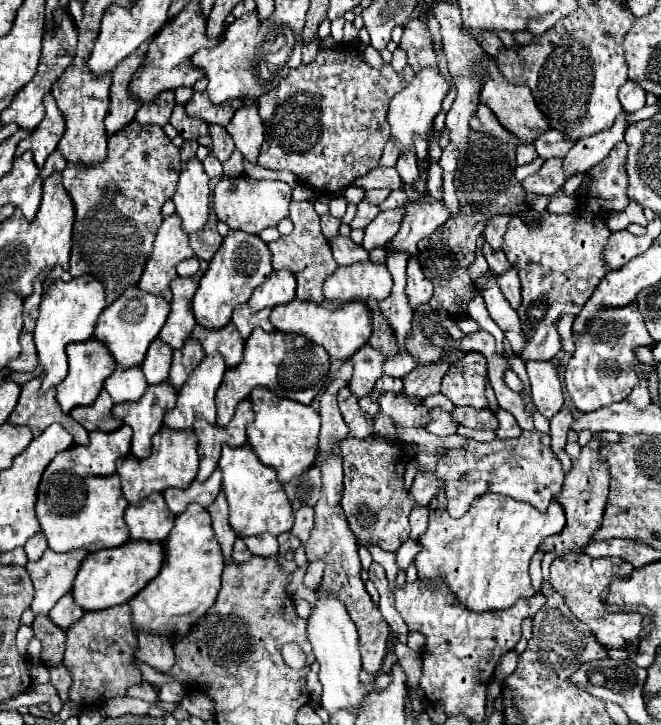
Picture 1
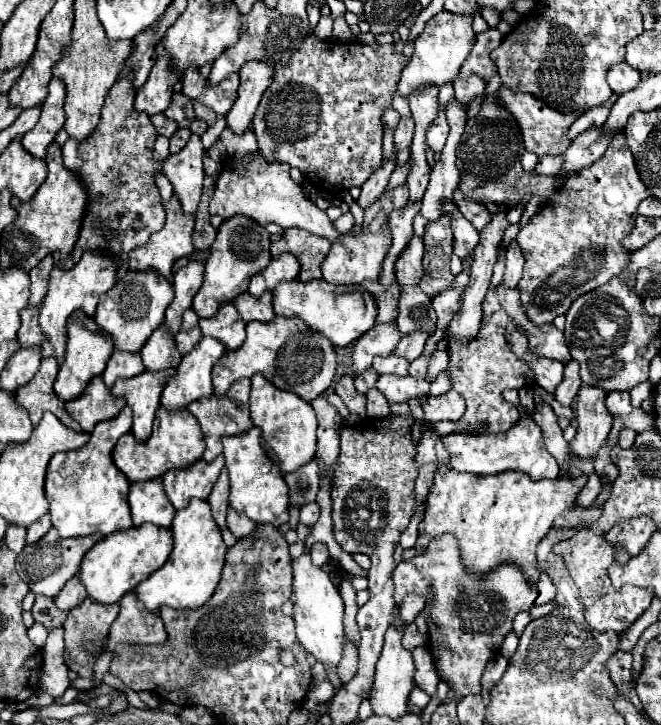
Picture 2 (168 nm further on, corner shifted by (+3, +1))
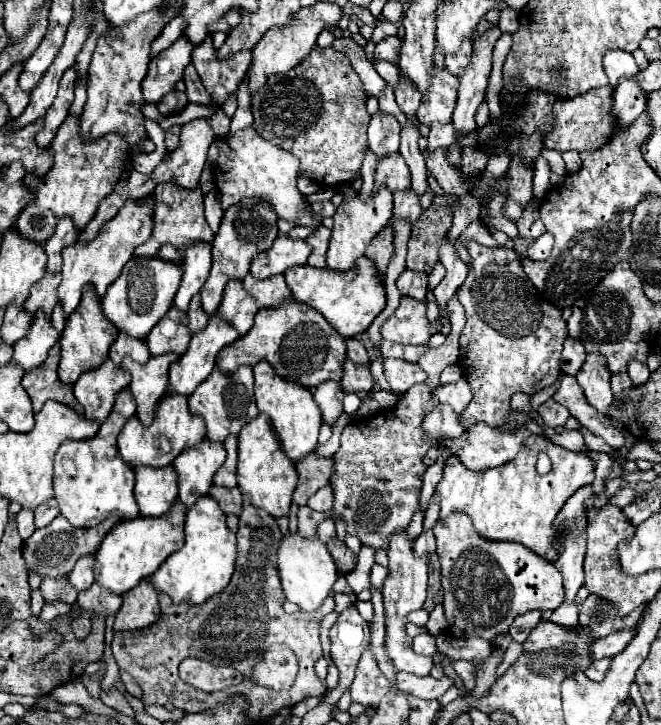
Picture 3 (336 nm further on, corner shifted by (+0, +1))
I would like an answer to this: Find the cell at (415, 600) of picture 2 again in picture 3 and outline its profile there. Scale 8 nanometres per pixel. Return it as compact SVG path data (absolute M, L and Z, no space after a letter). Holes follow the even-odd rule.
M399 530L391 536L389 548L389 574L383 584L383 602L385 602L385 624L387 624L387 636L385 636L385 648L389 656L393 658L395 670L405 670L415 676L429 676L429 670L433 666L433 658L419 656L413 652L413 640L405 634L405 616L413 610L423 608L425 592L427 592L427 556L419 558L413 554L413 540L407 536L407 530Z

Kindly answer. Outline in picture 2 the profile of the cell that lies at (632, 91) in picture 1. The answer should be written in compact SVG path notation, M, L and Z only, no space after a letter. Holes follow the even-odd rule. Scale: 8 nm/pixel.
M620 62L620 64L614 64L610 70L608 70L608 84L610 88L620 96L620 94L626 94L630 90L634 90L638 84L640 84L640 72L636 72L634 68L628 68L626 62Z

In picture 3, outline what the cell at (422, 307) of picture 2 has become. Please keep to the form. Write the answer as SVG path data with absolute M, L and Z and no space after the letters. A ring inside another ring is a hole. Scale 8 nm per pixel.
M403 270L399 280L397 280L397 288L403 296L411 296L415 300L425 300L427 294L427 274L423 272L415 272L415 270Z

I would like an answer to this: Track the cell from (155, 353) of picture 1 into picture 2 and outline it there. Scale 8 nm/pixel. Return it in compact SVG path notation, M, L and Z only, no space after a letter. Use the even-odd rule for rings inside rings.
M162 326L156 332L152 332L148 342L140 350L140 356L148 372L176 368L182 360L182 356L176 350L174 336L168 336L168 330L164 330Z

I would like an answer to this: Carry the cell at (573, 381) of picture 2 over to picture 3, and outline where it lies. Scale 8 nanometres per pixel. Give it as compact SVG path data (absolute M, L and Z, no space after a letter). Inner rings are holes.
M567 338L563 354L561 354L561 372L575 376L579 372L579 368L583 366L585 356L587 356L587 352L585 352L583 344L575 338Z

